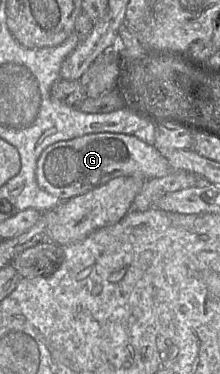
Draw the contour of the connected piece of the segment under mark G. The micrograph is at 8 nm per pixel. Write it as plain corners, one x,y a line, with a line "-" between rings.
101,132
86,134
48,146
39,156
36,181
40,188
66,201
119,176
160,178
174,171
157,148
134,135

